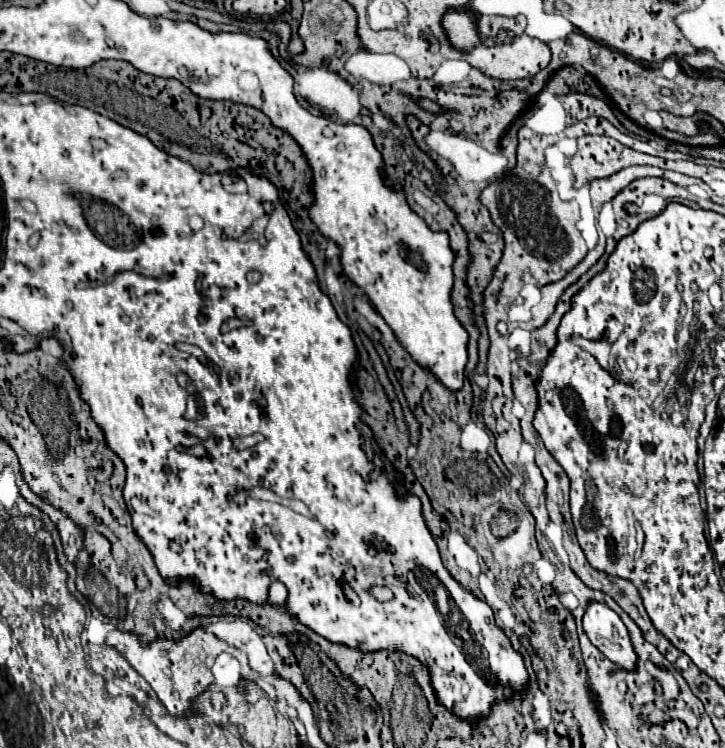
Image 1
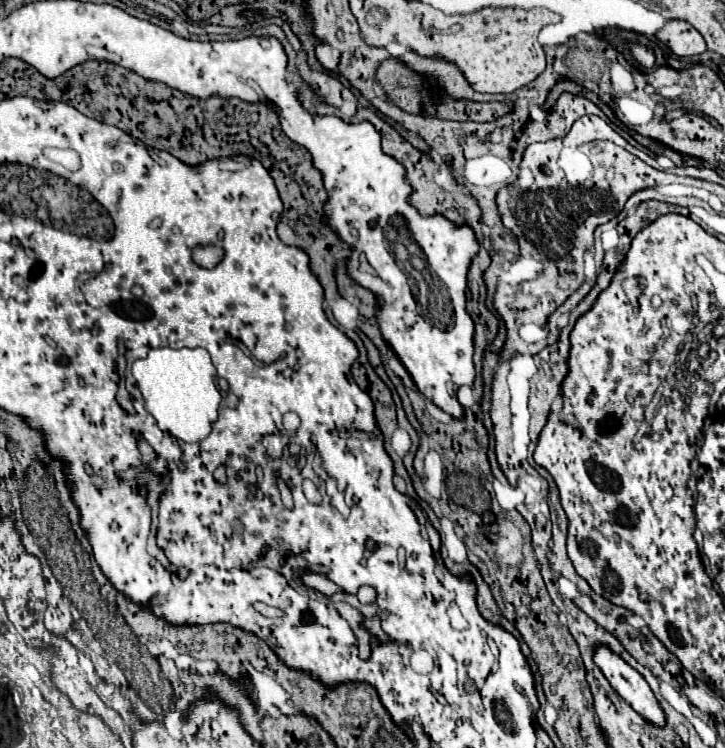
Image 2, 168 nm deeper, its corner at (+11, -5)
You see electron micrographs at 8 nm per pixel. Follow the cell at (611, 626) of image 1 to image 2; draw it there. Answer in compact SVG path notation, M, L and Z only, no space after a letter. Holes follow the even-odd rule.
M597 644L593 648L593 662L601 668L615 692L625 698L645 720L657 726L665 722L663 710L645 678L635 668L631 668L619 654L613 654L613 650L609 650L609 646L605 644Z

